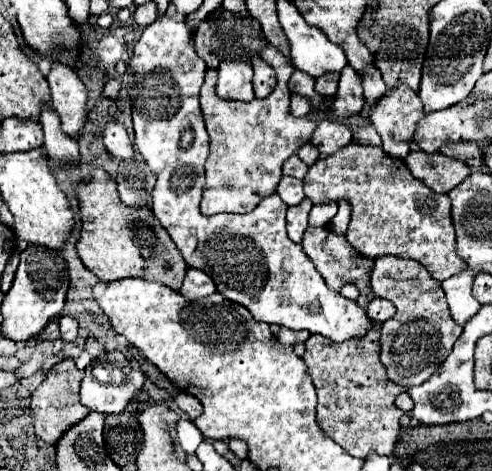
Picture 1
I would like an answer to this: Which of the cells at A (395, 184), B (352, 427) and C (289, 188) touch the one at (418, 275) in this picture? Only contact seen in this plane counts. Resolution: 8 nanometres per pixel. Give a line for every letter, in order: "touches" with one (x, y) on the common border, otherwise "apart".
A: touches (412, 260)
B: touches (383, 364)
C: apart

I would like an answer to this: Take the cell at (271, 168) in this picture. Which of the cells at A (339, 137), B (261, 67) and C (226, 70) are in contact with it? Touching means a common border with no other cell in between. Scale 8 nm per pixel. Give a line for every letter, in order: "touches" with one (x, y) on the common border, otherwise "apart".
A: touches (313, 130)
B: touches (275, 75)
C: touches (228, 98)

